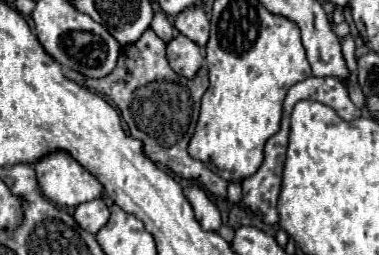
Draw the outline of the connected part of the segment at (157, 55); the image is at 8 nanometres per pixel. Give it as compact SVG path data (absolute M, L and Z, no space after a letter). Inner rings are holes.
M148 29L138 39L138 43L122 49L118 65L108 77L88 79L74 71L68 71L66 77L72 81L78 81L78 83L84 83L90 89L110 97L114 101L114 105L120 109L122 119L128 123L130 135L144 141L144 151L154 163L160 163L160 165L172 169L180 177L196 179L200 185L204 185L204 189L212 191L214 195L226 197L228 183L218 173L210 171L202 161L192 159L186 151L188 141L194 133L196 119L198 119L200 99L208 91L206 67L202 67L194 79L190 79L190 81L182 79L168 65L164 41L152 29Z

